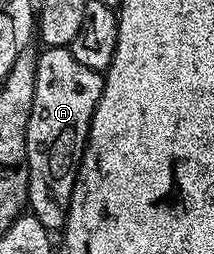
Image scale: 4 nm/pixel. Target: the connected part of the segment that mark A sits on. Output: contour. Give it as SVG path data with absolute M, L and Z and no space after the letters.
M51 46L42 49L37 56L35 72L35 96L31 100L31 116L27 120L27 164L29 165L28 209L50 232L60 232L65 228L69 197L73 191L73 180L85 151L85 141L89 135L89 125L95 108L101 99L105 79L87 64L79 64L68 46Z

